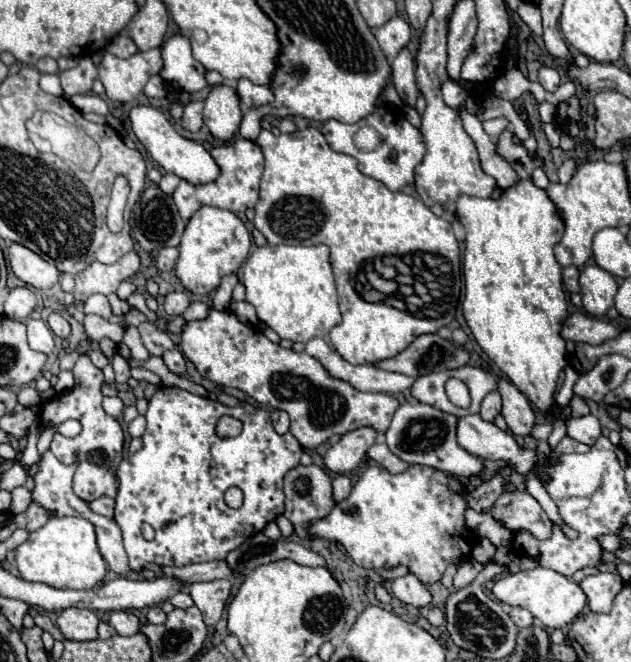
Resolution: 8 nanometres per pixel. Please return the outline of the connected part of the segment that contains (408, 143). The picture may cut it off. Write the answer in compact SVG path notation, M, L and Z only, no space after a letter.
M379 104L371 116L363 118L357 124L343 124L339 120L329 120L323 126L323 136L327 138L329 146L335 152L353 156L359 162L359 170L365 176L371 176L383 182L389 190L401 190L405 186L411 186L415 166L425 156L425 144L423 144L421 132L413 128L403 118L403 114L399 114L397 110L385 104Z

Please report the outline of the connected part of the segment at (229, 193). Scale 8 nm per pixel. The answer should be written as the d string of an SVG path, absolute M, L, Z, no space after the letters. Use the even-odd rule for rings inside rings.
M235 138L231 142L213 146L209 154L213 156L213 160L219 164L219 170L221 170L217 180L207 182L207 184L191 184L187 180L181 180L173 194L173 200L183 220L189 220L201 206L217 206L217 208L231 210L237 214L237 212L245 212L247 208L255 208L259 200L259 178L263 172L263 152L255 142L245 140L245 138Z

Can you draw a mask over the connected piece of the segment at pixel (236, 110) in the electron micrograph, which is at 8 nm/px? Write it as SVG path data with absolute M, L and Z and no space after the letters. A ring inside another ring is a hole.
M225 84L213 86L205 98L203 120L217 140L231 140L241 124L241 100L237 92Z

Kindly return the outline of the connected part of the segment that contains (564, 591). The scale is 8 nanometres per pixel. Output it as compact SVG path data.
M535 566L533 570L523 570L523 572L517 572L517 574L501 576L501 578L495 580L491 592L503 604L521 606L521 608L529 610L549 630L563 628L567 624L571 624L577 618L577 614L581 614L583 608L587 606L587 596L577 582L573 582L571 578L567 578L567 576L563 576L555 570L543 568L543 566Z

